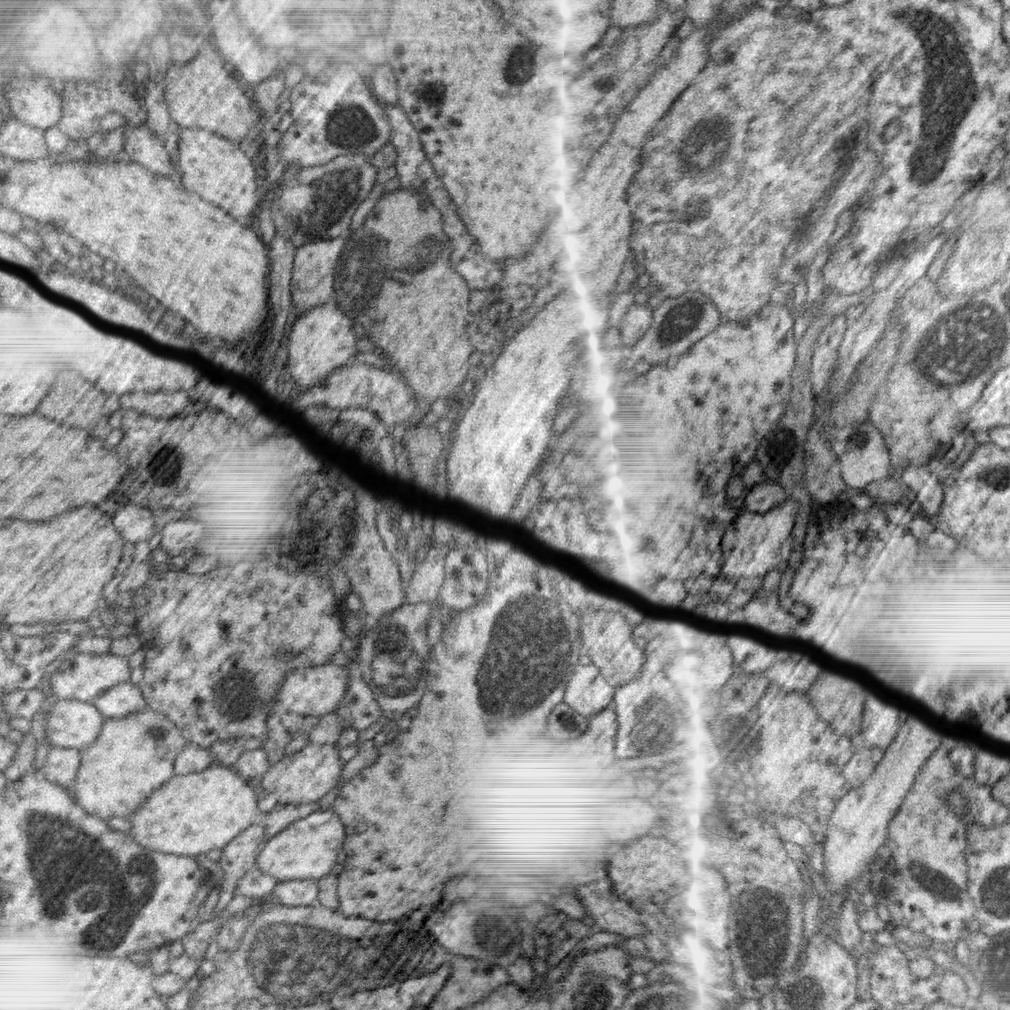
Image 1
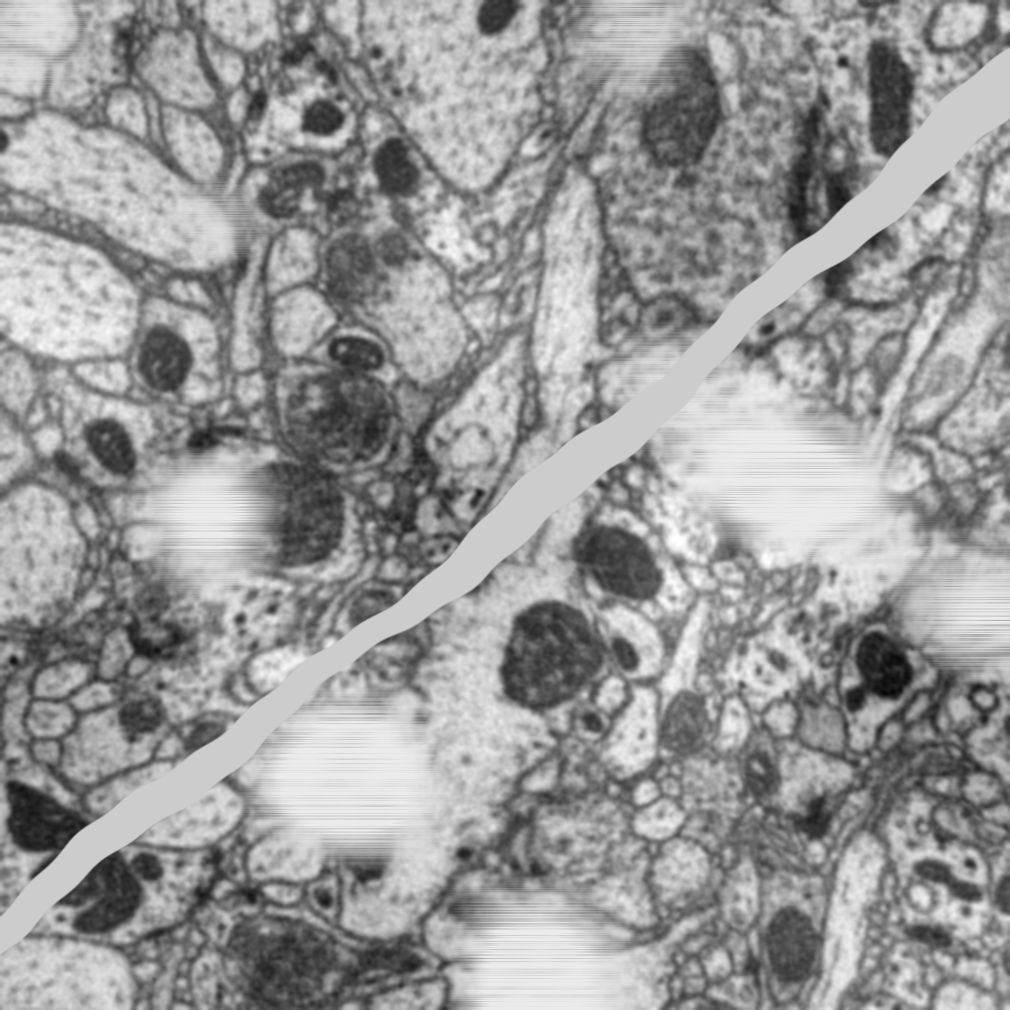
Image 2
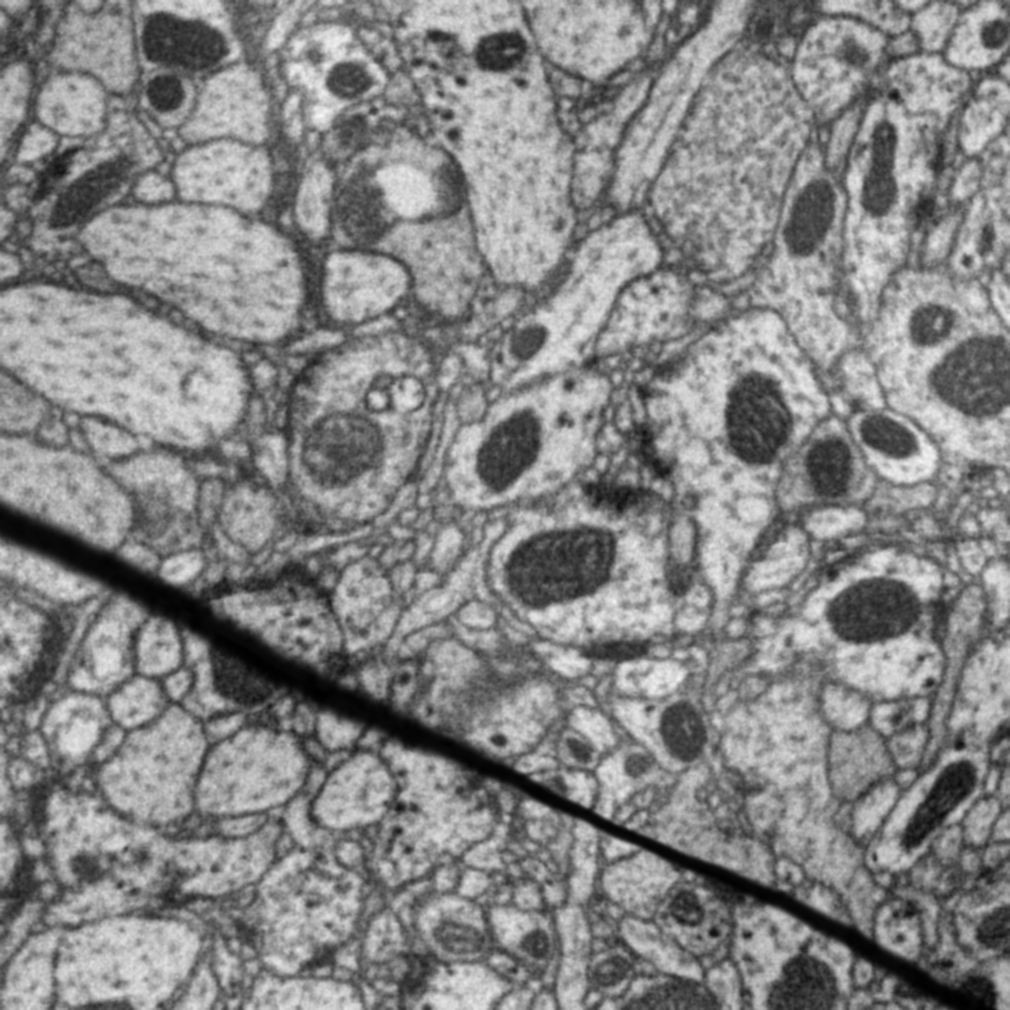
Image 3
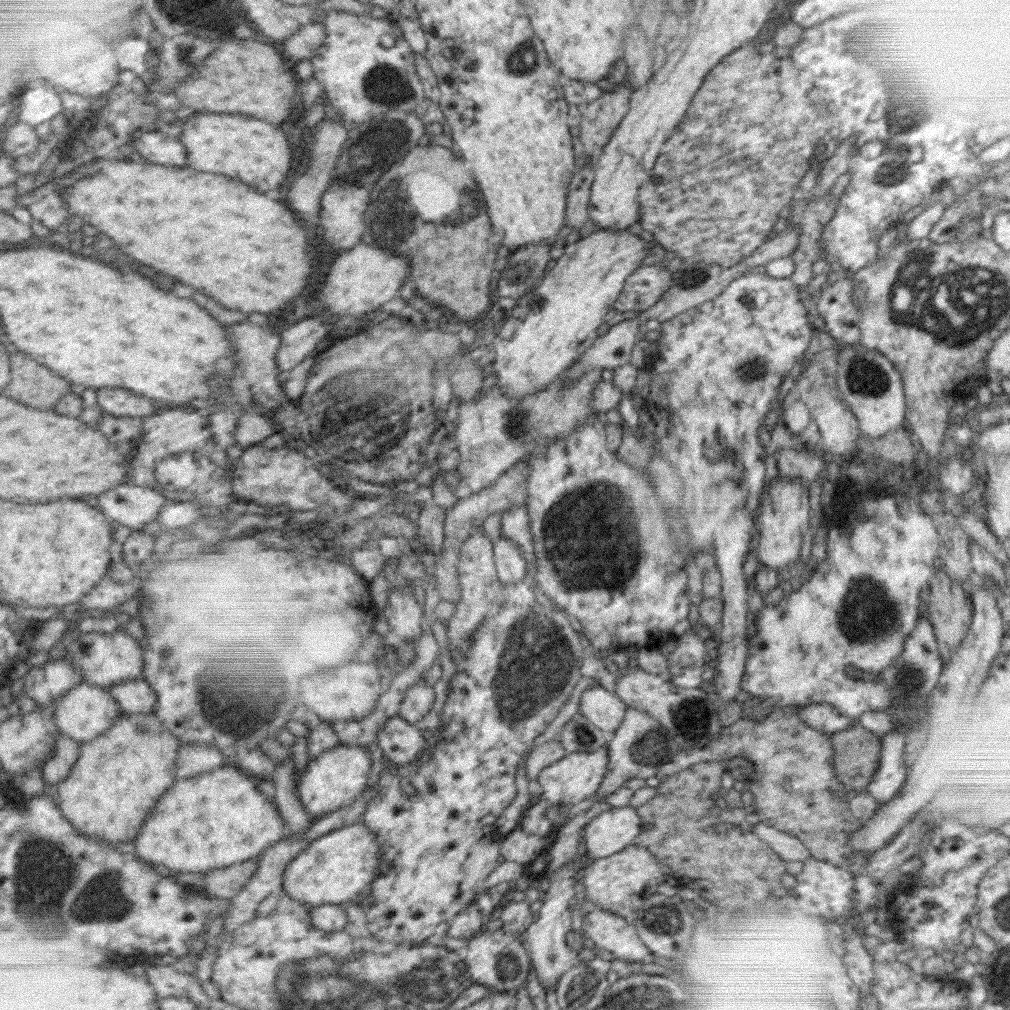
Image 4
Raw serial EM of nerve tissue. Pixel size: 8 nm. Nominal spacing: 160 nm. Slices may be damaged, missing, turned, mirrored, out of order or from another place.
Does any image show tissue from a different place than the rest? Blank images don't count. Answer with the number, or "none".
none

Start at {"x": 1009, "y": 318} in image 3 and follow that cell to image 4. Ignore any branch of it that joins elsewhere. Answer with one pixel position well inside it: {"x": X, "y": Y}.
{"x": 1009, "y": 233}

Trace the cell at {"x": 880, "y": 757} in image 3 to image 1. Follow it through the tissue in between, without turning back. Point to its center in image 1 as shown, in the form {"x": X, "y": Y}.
{"x": 840, "y": 694}

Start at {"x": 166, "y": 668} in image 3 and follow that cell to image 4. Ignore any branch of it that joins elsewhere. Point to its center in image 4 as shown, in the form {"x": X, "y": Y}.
{"x": 106, "y": 659}

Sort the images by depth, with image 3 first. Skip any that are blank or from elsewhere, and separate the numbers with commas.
3, 4, 1, 2

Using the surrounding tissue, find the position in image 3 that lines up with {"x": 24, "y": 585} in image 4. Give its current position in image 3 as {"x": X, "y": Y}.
{"x": 44, "y": 567}

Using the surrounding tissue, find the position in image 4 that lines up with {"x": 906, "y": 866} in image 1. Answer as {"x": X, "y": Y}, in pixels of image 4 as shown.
{"x": 905, "y": 886}

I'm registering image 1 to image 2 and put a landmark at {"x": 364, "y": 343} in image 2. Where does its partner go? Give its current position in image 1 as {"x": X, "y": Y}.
{"x": 361, "y": 380}

